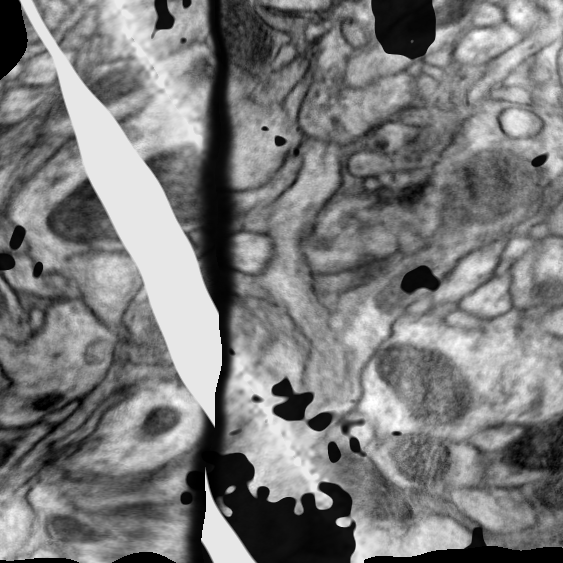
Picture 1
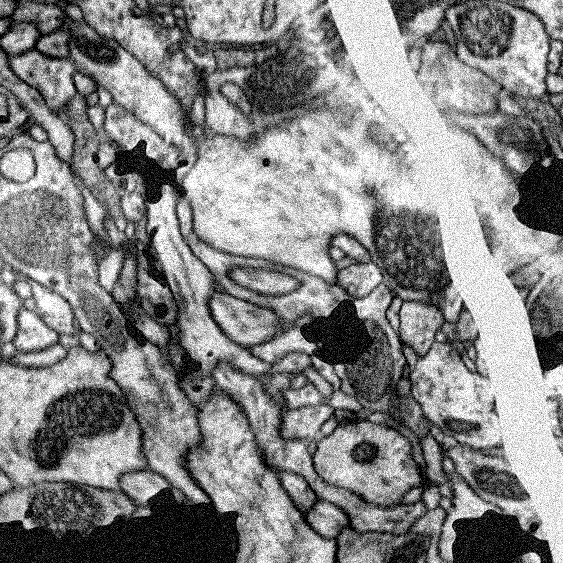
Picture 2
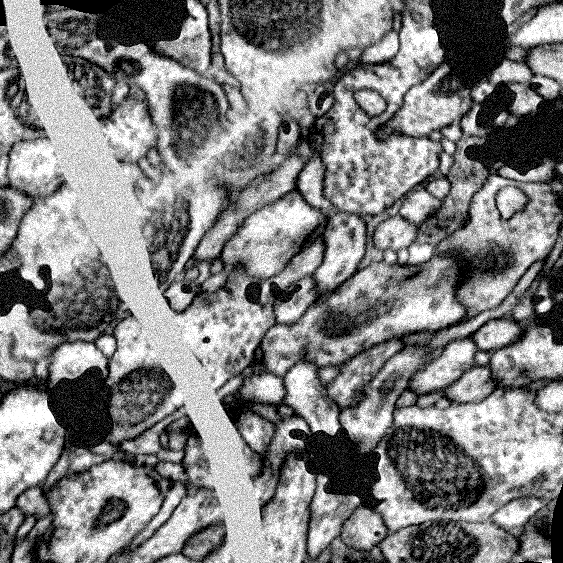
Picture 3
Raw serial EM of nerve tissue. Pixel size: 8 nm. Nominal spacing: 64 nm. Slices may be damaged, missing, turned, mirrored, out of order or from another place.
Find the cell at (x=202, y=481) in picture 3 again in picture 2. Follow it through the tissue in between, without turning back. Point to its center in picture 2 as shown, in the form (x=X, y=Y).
(x=305, y=422)

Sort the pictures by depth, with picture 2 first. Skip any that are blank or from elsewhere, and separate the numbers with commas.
2, 1, 3

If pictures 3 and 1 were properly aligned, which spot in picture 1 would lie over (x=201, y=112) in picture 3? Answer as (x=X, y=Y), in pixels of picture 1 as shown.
(x=234, y=1)

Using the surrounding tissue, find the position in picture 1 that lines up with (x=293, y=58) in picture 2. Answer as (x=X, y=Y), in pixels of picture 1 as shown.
(x=240, y=20)

